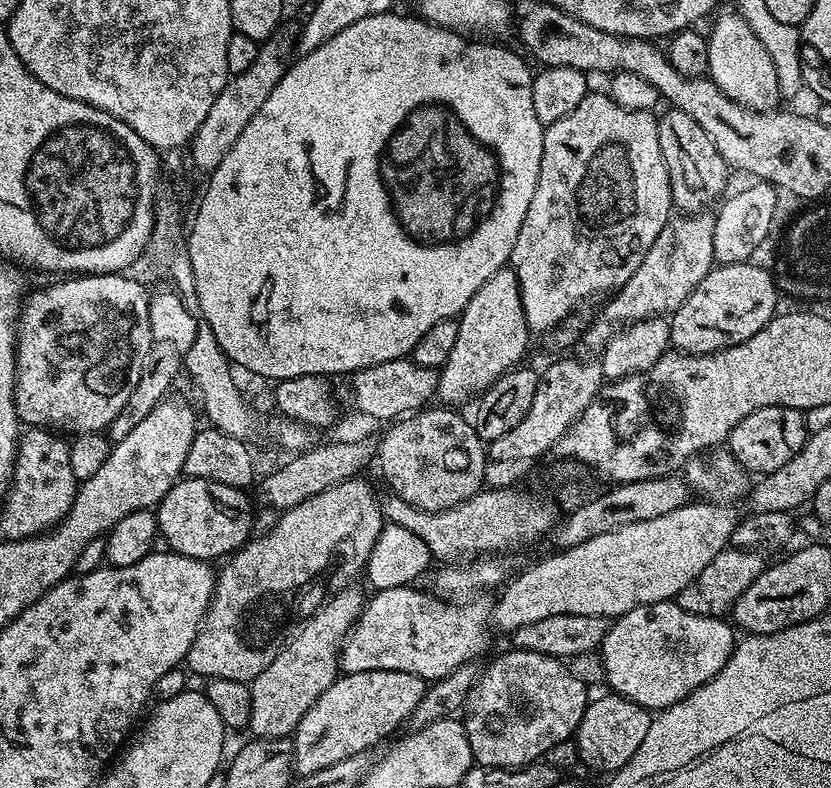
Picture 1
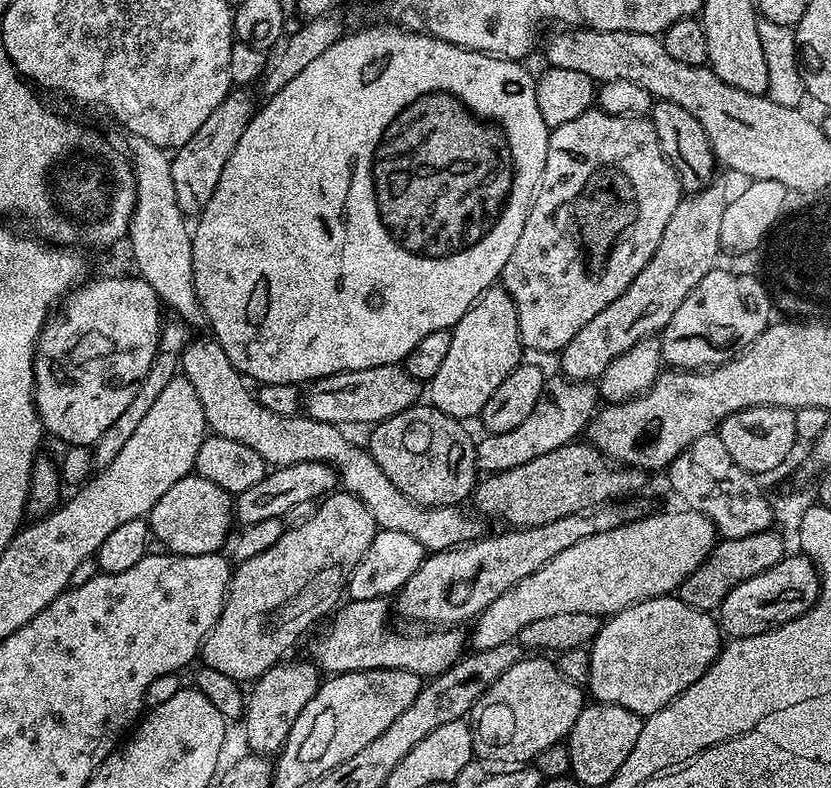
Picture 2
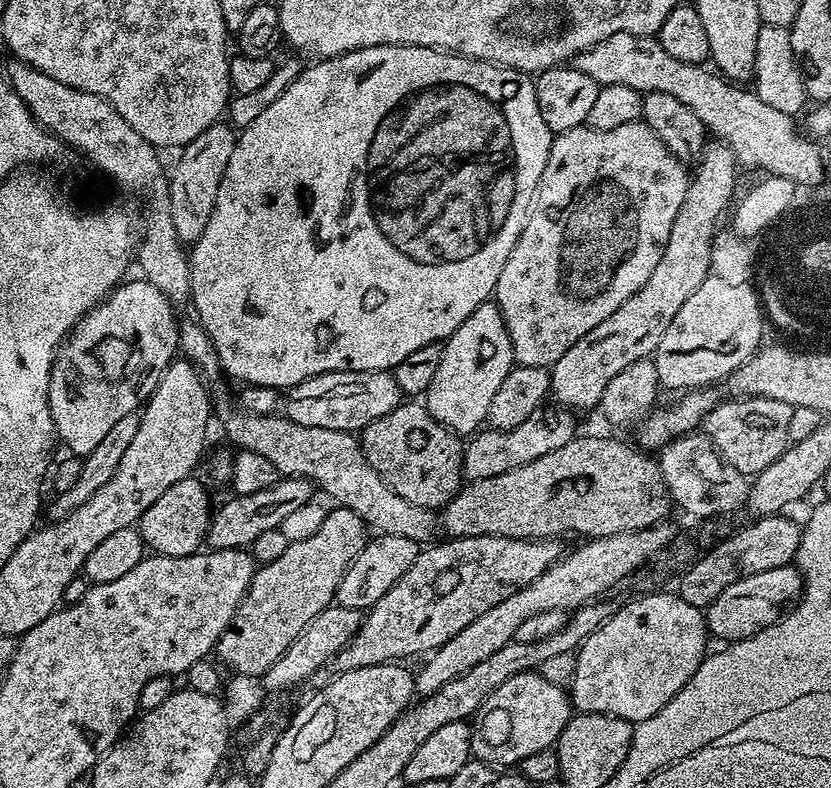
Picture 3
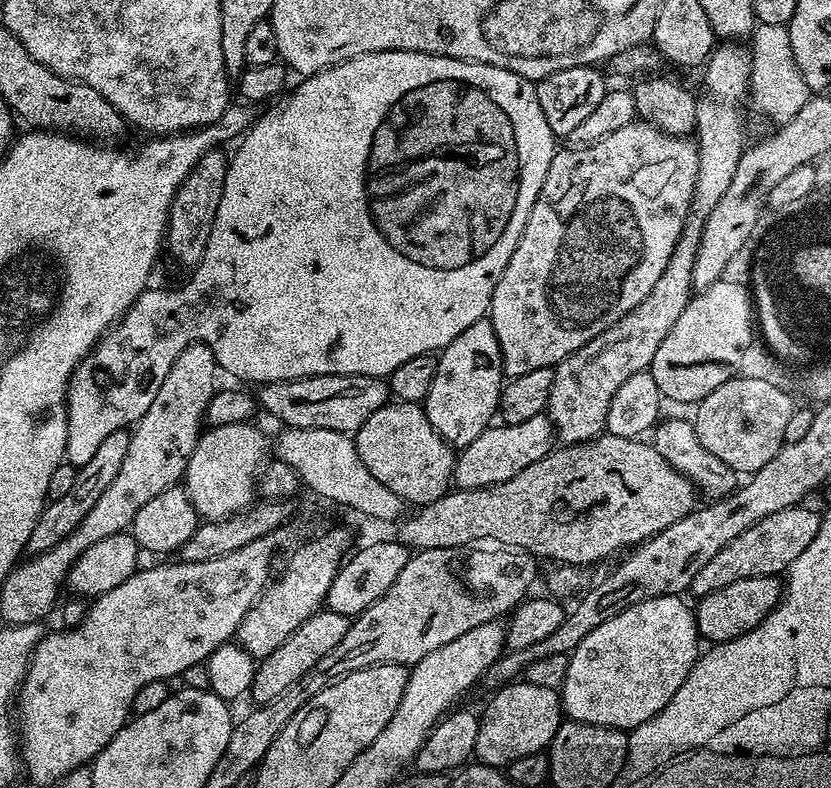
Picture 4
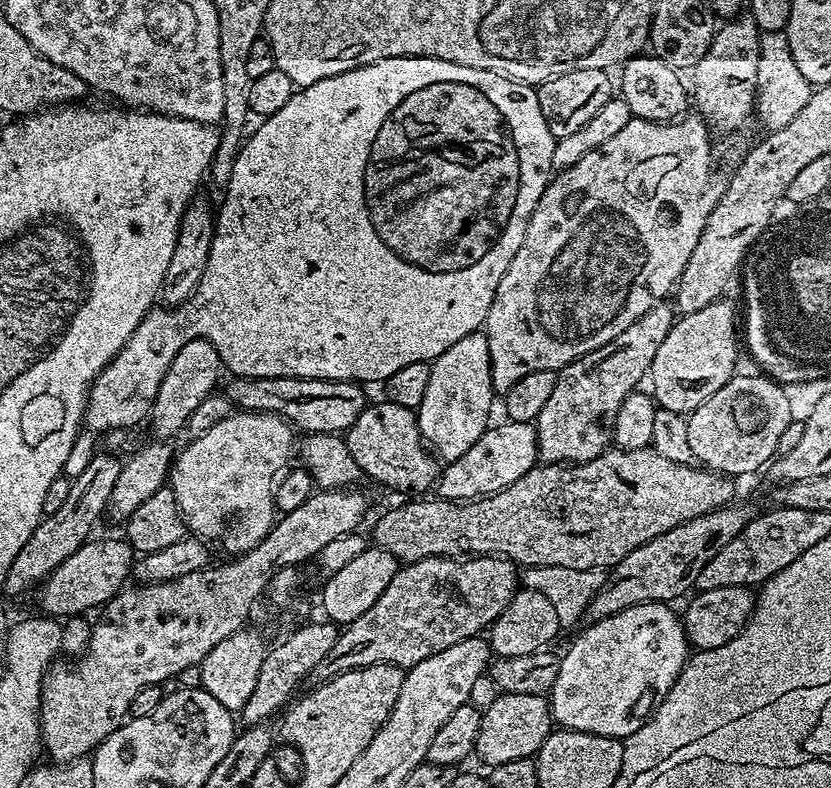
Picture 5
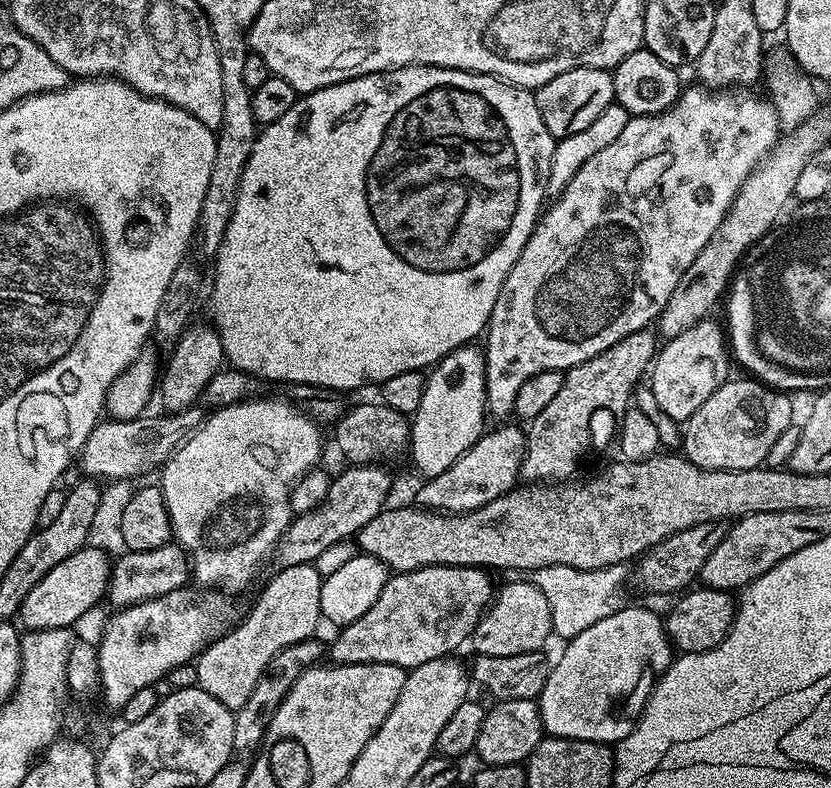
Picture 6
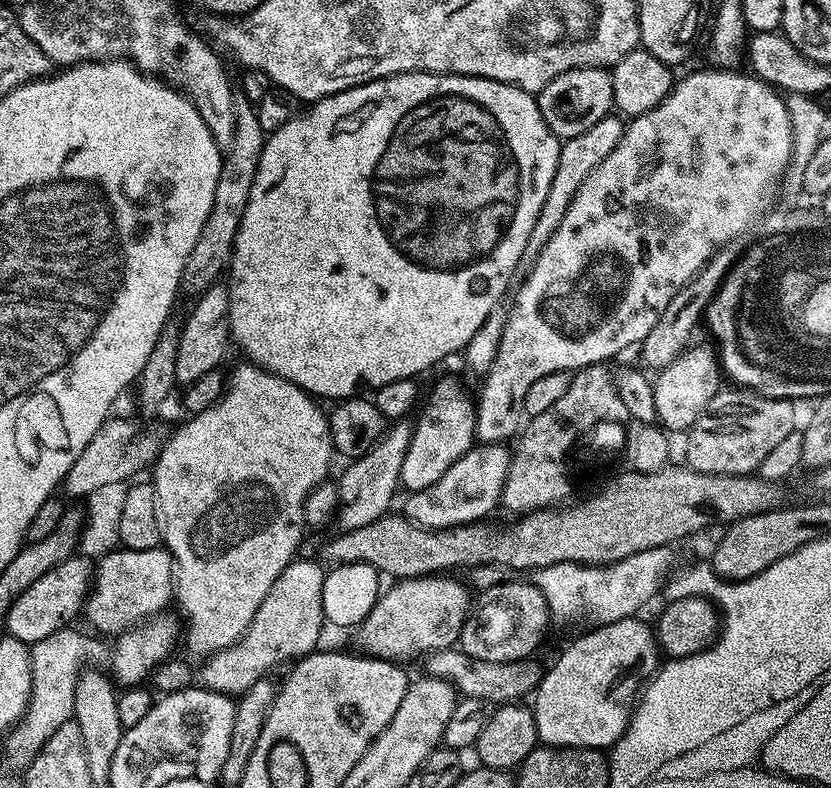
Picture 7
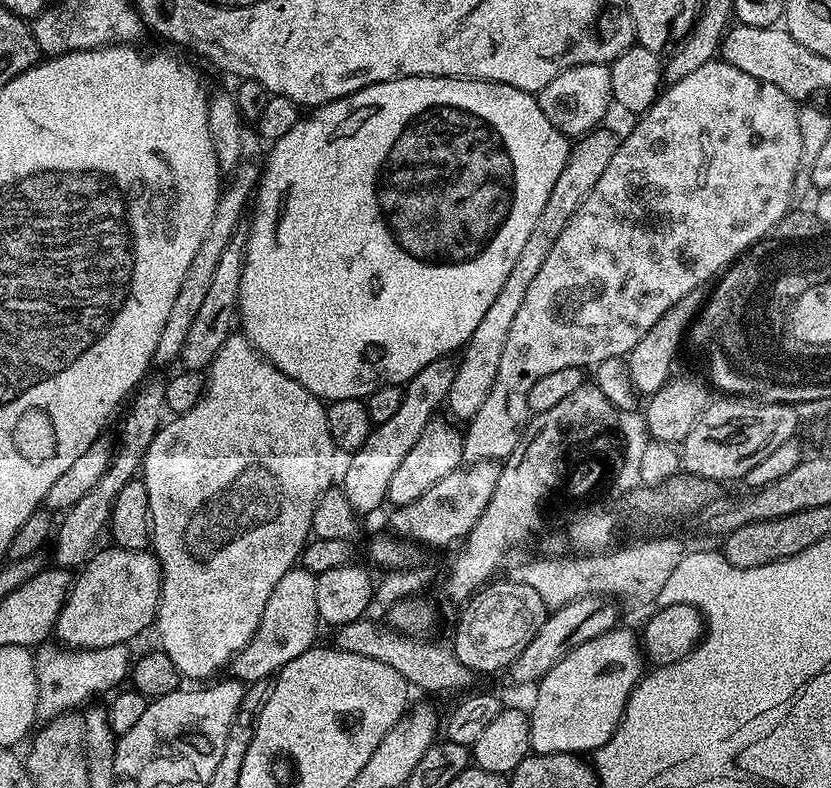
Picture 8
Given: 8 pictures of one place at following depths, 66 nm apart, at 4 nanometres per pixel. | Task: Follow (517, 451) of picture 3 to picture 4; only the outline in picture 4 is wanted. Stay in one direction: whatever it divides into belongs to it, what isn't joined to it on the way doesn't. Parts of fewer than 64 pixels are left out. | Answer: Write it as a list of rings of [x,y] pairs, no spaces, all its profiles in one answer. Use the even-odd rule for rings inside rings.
[[[547,414],[526,418],[526,422],[509,424],[503,430],[505,432],[489,430],[478,434],[478,438],[470,442],[470,446],[459,449],[452,475],[457,489],[489,488],[498,482],[506,482],[506,478],[522,474],[526,466],[538,462],[538,458],[545,456],[554,447],[552,419]]]

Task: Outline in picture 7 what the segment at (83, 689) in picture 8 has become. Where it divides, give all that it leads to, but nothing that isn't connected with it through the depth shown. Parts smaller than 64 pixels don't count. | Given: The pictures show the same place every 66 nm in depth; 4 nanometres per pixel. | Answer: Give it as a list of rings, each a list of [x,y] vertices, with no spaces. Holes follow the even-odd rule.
[[[72,626],[59,628],[57,632],[50,634],[50,638],[42,638],[42,642],[31,645],[32,693],[30,694],[30,702],[24,712],[24,717],[3,737],[3,740],[5,739],[4,756],[17,770],[27,768],[29,762],[40,753],[40,747],[47,742],[50,734],[54,734],[54,730],[58,730],[58,726],[62,726],[66,721],[73,719],[75,684],[78,682],[81,672],[84,671],[86,666],[100,666],[103,660],[105,663],[109,659],[110,648],[109,645],[104,645],[107,643],[103,639],[92,634],[83,636],[82,633],[75,632],[74,629],[75,627]]]

